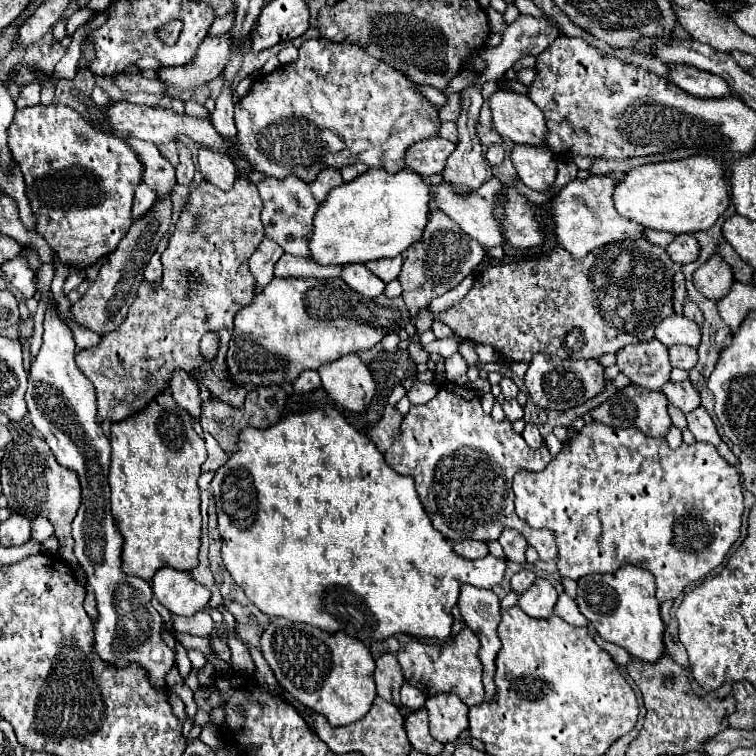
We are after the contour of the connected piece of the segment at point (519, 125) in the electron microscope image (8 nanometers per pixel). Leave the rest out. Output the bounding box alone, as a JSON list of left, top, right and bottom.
[489,91,545,147]

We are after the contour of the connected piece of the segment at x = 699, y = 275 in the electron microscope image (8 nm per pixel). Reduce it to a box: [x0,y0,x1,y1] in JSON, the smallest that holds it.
[695,253,735,301]

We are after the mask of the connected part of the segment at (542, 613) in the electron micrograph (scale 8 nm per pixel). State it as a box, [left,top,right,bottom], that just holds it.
[517,579,557,617]

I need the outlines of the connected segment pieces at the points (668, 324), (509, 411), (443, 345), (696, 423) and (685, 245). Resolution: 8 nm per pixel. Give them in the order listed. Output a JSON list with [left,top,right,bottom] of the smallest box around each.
[[655,315,701,347],[503,399,523,421],[423,339,457,359],[687,407,737,465],[667,233,699,265]]

